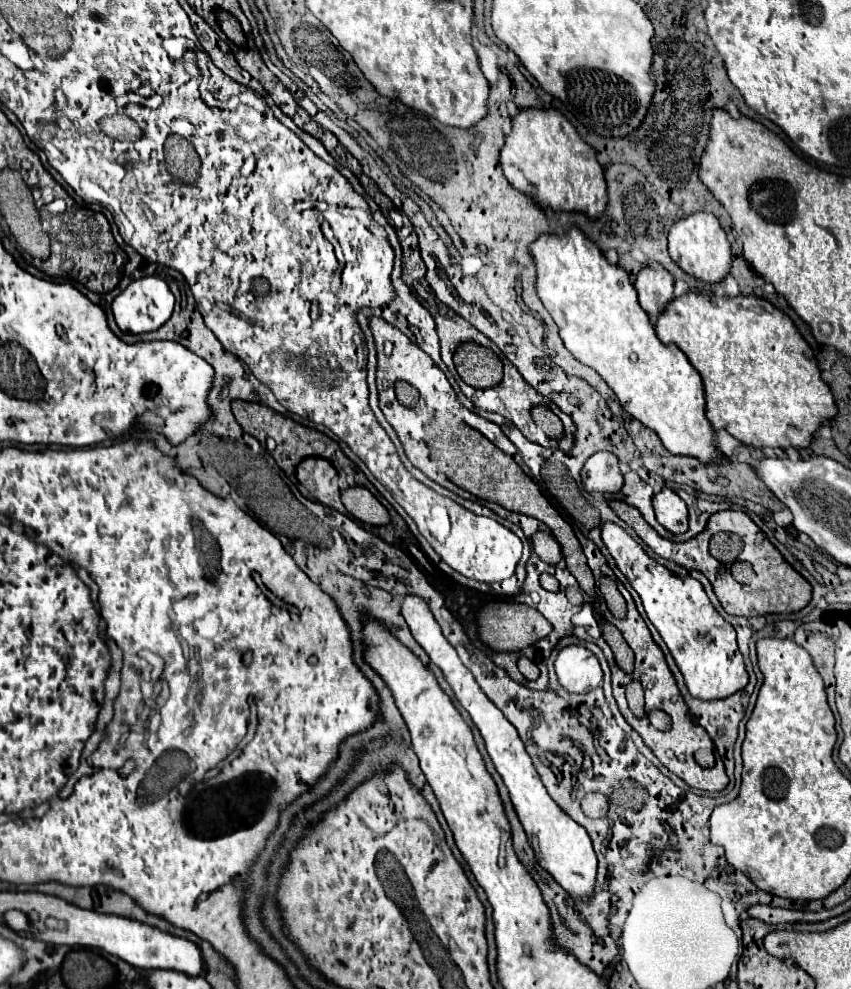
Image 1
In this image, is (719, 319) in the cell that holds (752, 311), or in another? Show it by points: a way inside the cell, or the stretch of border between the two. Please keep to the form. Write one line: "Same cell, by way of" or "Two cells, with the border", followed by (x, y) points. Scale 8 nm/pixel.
Same cell, by way of (732, 319)

